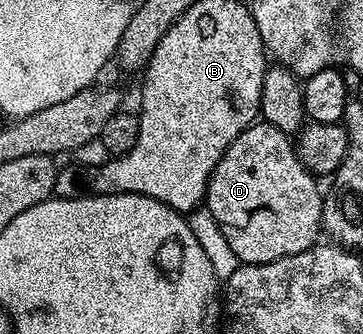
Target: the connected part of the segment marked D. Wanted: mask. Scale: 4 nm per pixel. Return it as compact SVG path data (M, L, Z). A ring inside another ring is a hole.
M256 121L217 161L207 182L205 209L213 213L240 264L277 261L316 246L320 238L325 195L315 183L316 176L301 162L289 136L273 125Z

